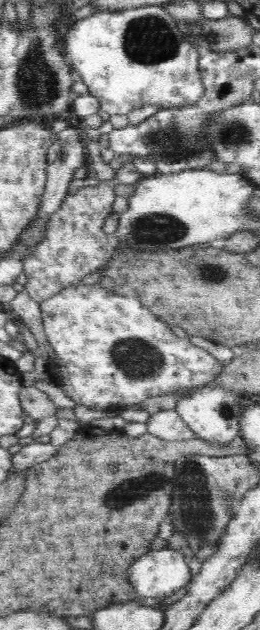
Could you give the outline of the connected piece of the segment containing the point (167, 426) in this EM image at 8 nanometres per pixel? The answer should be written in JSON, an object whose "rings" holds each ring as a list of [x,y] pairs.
{"rings":[[[161,410],[146,421],[147,431],[161,440],[183,441],[195,439],[194,431],[182,420],[177,410]]]}

